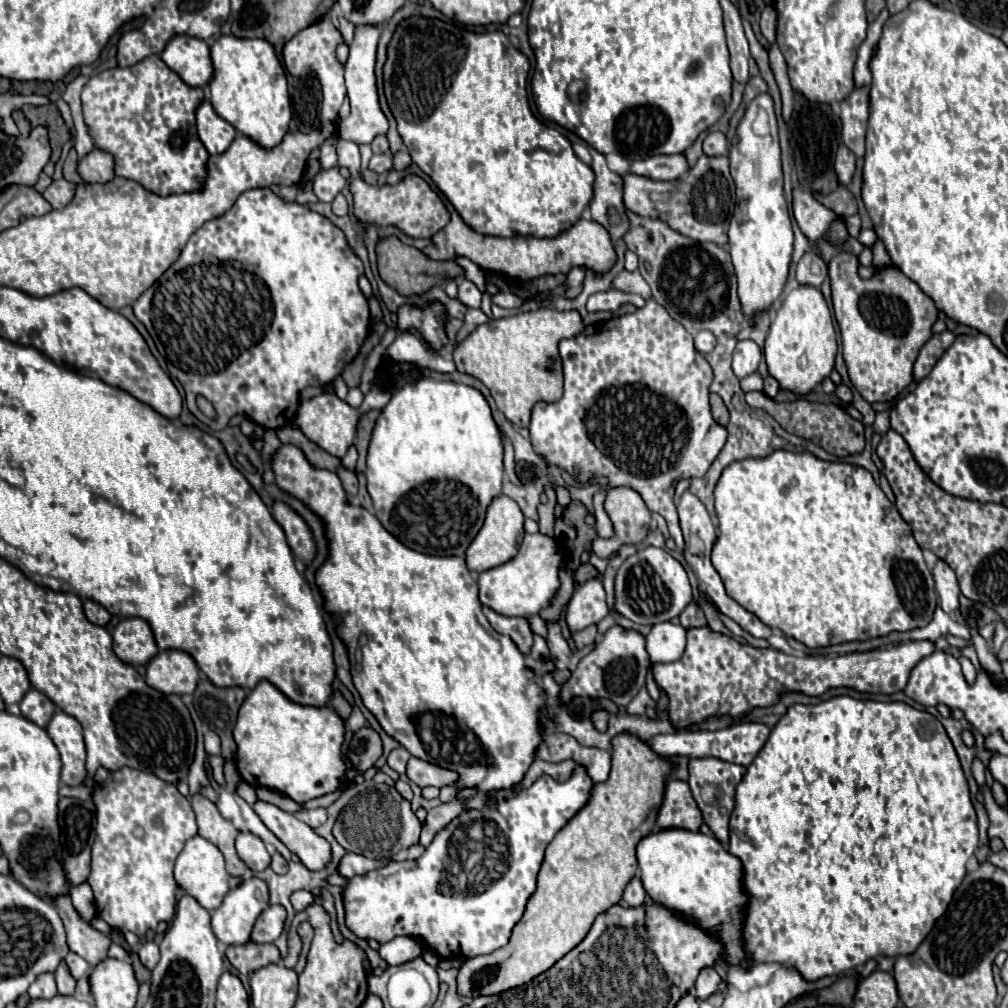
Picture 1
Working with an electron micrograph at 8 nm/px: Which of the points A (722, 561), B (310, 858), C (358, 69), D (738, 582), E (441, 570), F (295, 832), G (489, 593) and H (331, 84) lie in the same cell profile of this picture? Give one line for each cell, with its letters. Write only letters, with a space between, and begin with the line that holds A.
A D
B F
C
E
G
H

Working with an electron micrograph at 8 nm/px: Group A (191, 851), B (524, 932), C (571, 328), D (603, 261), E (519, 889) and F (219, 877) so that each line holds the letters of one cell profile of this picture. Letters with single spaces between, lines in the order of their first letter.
A F
B
C
D
E

